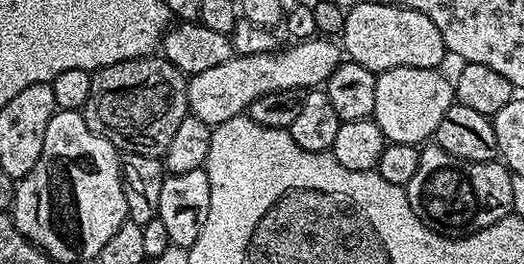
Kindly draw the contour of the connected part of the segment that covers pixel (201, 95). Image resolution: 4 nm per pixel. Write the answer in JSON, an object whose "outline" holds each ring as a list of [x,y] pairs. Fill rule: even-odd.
{"outline":[[[313,37],[311,40],[299,41],[292,48],[268,52],[266,54],[248,55],[248,56],[233,56],[230,62],[224,62],[219,66],[214,66],[213,69],[204,70],[193,73],[189,77],[187,84],[187,104],[189,113],[202,119],[212,127],[216,127],[222,122],[229,121],[230,118],[243,115],[249,105],[252,104],[256,98],[261,97],[262,94],[274,92],[286,92],[310,90],[324,83],[333,70],[342,62],[341,47],[331,39]]]}

